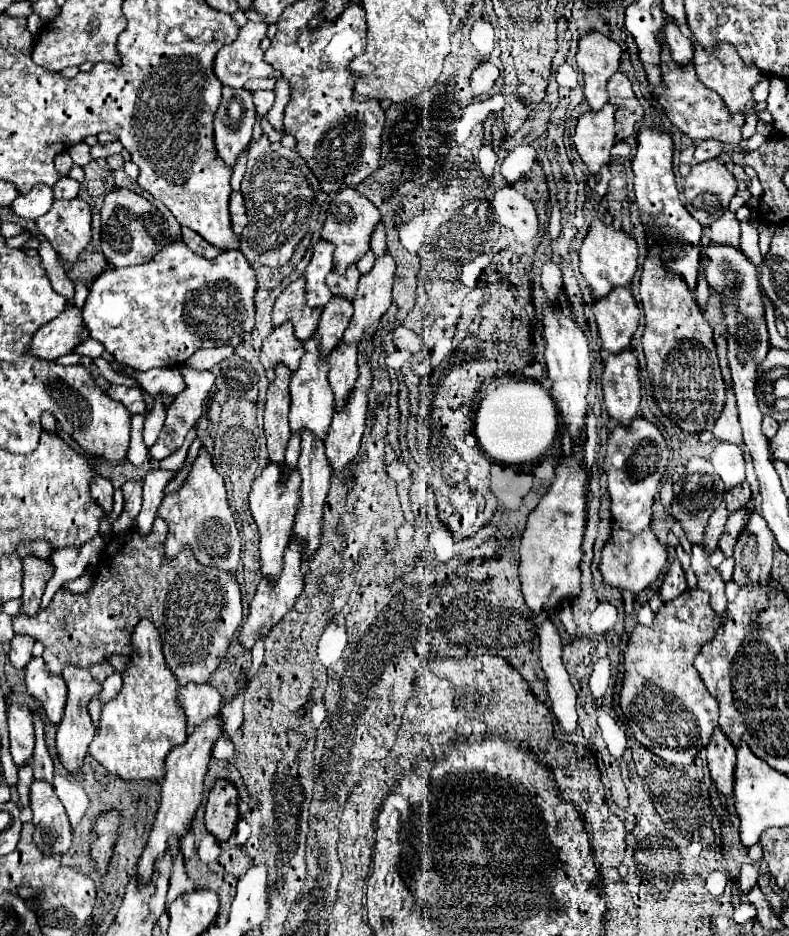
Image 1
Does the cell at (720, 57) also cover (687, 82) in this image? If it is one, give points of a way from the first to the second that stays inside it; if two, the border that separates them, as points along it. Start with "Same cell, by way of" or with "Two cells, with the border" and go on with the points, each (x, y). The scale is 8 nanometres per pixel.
Two cells, with the border (693, 64), (698, 79), (706, 87), (713, 89), (720, 95), (729, 112), (745, 114)

